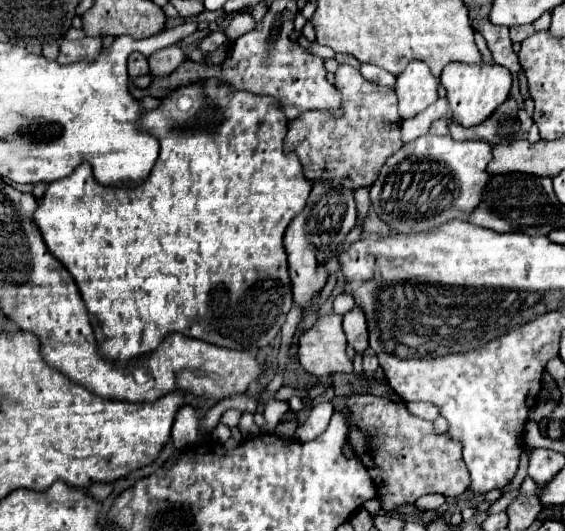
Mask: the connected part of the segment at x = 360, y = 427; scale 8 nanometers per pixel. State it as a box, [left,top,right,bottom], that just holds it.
[342,394,470,512]

